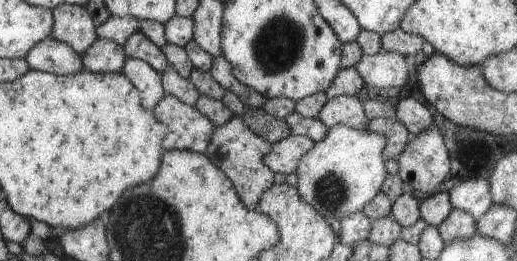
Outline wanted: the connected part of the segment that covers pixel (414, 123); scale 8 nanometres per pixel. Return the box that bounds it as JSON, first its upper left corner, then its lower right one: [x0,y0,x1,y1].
[394,93,433,135]

